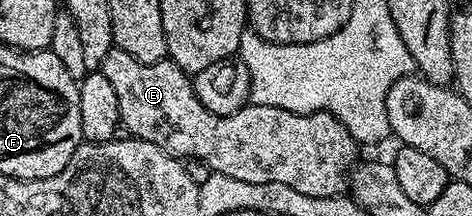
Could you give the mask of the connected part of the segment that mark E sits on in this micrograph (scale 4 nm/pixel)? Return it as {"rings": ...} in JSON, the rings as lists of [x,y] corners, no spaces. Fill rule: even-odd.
{"rings":[[[113,47],[102,59],[99,73],[106,75],[118,94],[120,123],[138,141],[154,143],[177,159],[191,159],[208,166],[213,173],[226,175],[233,183],[244,185],[289,185],[304,197],[332,197],[345,192],[346,178],[357,164],[358,143],[333,113],[295,113],[273,105],[249,103],[237,113],[223,117],[202,107],[192,86],[192,77],[170,59],[158,63],[138,63],[134,55]]]}

